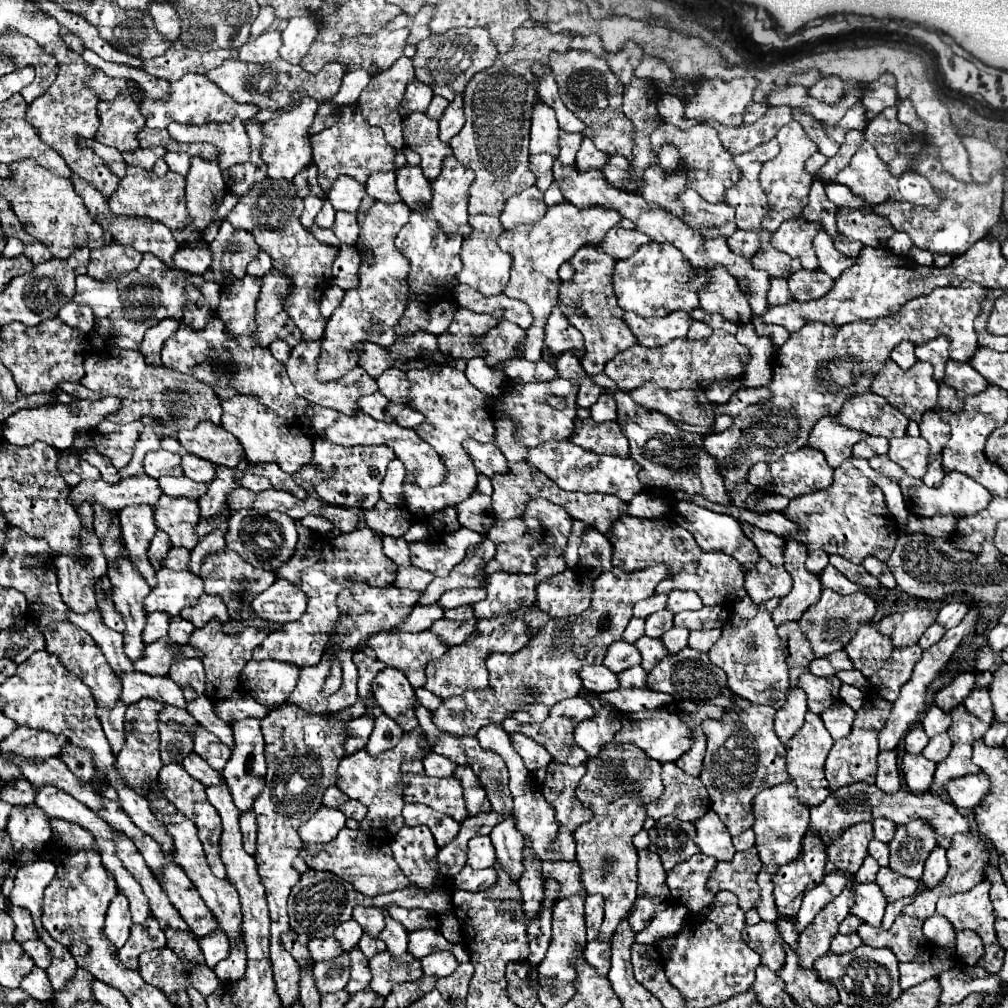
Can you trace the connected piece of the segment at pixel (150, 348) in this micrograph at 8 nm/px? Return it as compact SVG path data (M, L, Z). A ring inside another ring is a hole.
M165 318L163 322L159 322L157 326L153 326L151 330L147 330L141 346L139 346L139 352L145 356L145 362L147 364L153 364L153 366L159 366L161 364L161 350L163 350L163 344L167 338L171 338L171 334L177 332L177 328L181 326L181 322L175 318Z

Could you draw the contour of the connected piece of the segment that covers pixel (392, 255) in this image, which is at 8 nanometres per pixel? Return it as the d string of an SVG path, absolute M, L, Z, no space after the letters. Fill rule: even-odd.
M377 200L373 208L367 214L357 214L359 218L359 238L357 246L361 250L361 268L359 268L359 286L357 290L347 290L343 302L337 306L337 310L331 314L327 328L325 328L325 340L321 340L321 358L319 358L319 380L335 380L341 378L347 370L351 370L357 362L357 354L351 354L355 344L359 342L375 342L381 346L391 346L395 342L395 326L403 318L403 312L407 308L409 300L409 286L407 286L407 272L409 262L399 256L399 250L395 248L393 240L401 226L409 222L411 210L403 202L381 202Z

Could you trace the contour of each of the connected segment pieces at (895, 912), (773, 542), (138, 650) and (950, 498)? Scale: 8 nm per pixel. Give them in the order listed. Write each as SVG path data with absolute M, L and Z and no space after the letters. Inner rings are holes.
M901 898L901 900L897 900L897 902L891 902L891 904L887 904L887 910L885 910L885 918L883 918L883 930L887 930L887 928L891 928L893 926L893 922L895 922L895 918L901 914L901 910L903 910L903 906L907 906L911 902L911 898Z
M737 520L737 522L741 526L741 530L747 534L747 538L753 540L753 544L757 546L757 550L763 558L767 558L771 564L783 564L783 542L785 542L783 538L779 538L771 532L765 532L757 526L751 526L743 520Z
M119 540L119 546L121 546L121 552L119 556L115 558L115 562L111 562L109 570L107 570L107 578L111 580L111 598L115 602L115 608L117 612L121 614L123 622L125 622L125 632L123 632L123 644L125 644L125 656L129 660L135 660L139 658L139 654L143 654L143 640L141 640L141 632L143 632L143 626L145 626L145 610L143 610L143 598L149 594L149 584L145 582L145 578L137 572L131 556L129 556L129 550L125 546L123 540Z
M881 454L881 456L873 456L869 460L869 464L875 468L875 470L881 470L883 474L895 478L903 490L903 498L905 498L905 504L907 504L907 510L915 516L935 516L935 514L957 514L957 516L969 516L969 514L975 514L979 510L983 510L989 502L991 502L991 494L985 490L985 486L975 482L973 478L961 474L961 472L947 472L945 478L943 478L943 484L937 486L937 488L929 488L925 486L921 480L915 480L911 478L909 474L905 474L905 470L893 462L887 454Z

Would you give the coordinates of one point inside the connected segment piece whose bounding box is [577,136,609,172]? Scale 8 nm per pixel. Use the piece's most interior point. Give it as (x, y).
(588, 157)

